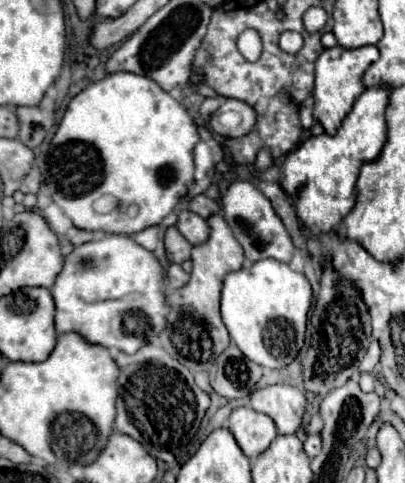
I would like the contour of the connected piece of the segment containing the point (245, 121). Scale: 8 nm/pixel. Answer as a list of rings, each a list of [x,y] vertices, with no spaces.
[[[227,98],[221,108],[213,114],[209,128],[223,138],[241,138],[253,130],[255,122],[257,112],[249,104]]]

